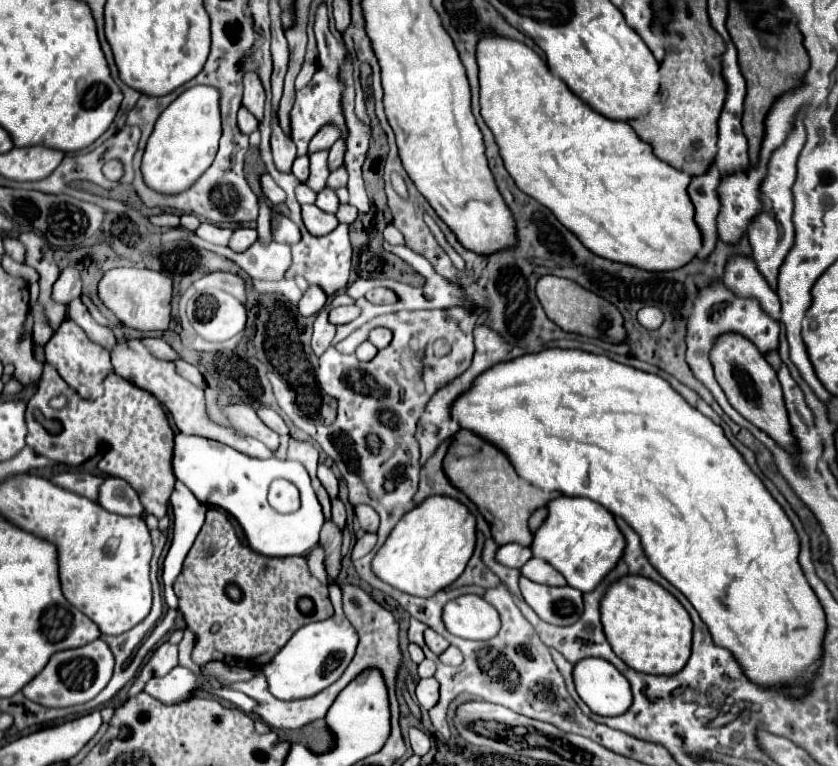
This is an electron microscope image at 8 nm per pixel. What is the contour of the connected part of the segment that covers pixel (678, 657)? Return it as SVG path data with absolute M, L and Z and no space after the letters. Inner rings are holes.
M624 575L614 581L600 599L600 619L614 653L640 673L672 675L678 673L690 657L690 615L666 589L648 577Z

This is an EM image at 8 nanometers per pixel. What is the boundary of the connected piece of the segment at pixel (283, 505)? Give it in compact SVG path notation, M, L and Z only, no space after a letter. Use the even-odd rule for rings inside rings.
M276 479L270 485L268 503L278 513L292 513L292 511L296 511L300 507L298 489L290 481L286 481L286 479Z

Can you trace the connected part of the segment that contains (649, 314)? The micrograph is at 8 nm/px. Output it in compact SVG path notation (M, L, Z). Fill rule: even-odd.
M640 309L638 311L638 321L646 327L646 329L656 329L662 325L664 315L660 309Z

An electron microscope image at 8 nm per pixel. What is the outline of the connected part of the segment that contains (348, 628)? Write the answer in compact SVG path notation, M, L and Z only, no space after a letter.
M330 585L330 599L334 599L334 615L326 621L308 623L300 627L292 639L280 649L280 653L264 665L260 671L268 679L268 687L272 689L272 695L278 699L304 699L320 693L328 685L332 685L348 667L348 663L354 657L358 635L354 627L348 623L348 619L342 613L342 591L338 585Z

